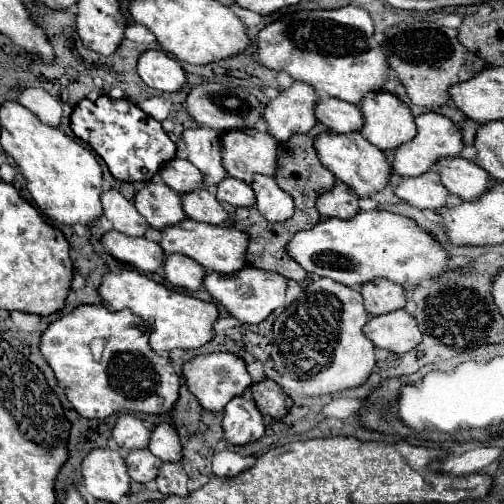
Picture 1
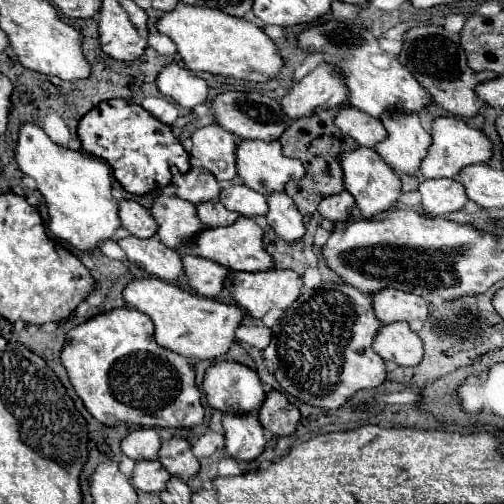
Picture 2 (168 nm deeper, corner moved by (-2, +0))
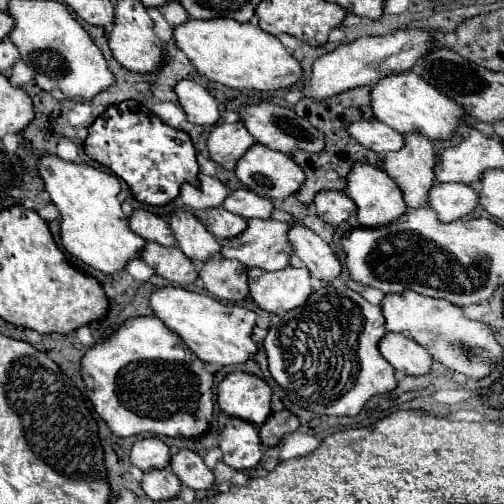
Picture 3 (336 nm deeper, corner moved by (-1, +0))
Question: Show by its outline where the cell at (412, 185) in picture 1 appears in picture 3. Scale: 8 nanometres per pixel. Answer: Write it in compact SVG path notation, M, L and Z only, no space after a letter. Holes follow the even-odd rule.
M435 183L429 191L429 205L437 211L443 223L467 217L477 203L477 191L463 183Z

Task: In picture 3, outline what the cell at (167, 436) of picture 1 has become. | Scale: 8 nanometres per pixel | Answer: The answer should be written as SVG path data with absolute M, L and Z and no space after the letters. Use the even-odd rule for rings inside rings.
M181 449L171 457L171 469L179 481L193 491L205 491L215 485L213 471L203 463L203 459L189 449Z

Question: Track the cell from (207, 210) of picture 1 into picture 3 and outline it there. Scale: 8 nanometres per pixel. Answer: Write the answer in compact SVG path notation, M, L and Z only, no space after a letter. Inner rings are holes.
M227 209L205 211L203 223L217 239L233 239L247 229L247 221L243 217L237 217L237 215L229 213Z

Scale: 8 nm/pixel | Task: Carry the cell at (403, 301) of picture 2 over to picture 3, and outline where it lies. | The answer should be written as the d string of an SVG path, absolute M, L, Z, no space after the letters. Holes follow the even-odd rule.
M415 291L389 293L385 295L381 309L387 319L387 331L403 333L405 337L411 337L427 351L431 351L435 361L443 363L453 371L463 373L469 379L483 379L497 365L503 363L503 347L497 343L493 329L483 321L467 319L461 307L445 299L425 297Z

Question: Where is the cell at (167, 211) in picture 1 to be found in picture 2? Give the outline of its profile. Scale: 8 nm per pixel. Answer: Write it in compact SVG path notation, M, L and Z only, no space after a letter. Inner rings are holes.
M160 193L150 211L158 223L160 241L172 249L180 247L182 241L196 237L204 227L196 215L196 205L182 201L176 195Z

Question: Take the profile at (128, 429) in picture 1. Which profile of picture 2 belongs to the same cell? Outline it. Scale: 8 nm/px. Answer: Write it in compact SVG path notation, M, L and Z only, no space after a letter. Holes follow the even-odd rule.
M134 429L128 437L122 439L120 449L130 459L154 459L160 449L160 437L156 429Z

